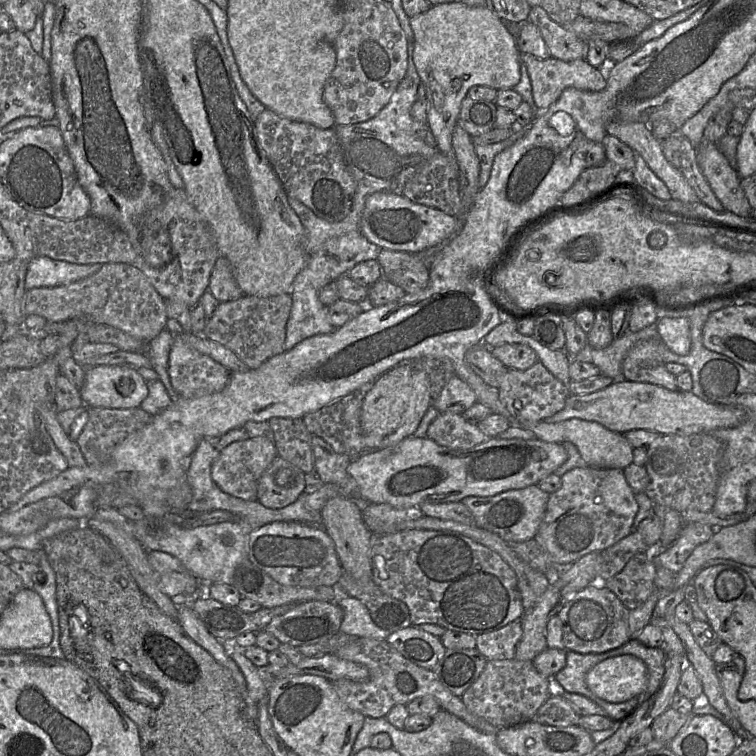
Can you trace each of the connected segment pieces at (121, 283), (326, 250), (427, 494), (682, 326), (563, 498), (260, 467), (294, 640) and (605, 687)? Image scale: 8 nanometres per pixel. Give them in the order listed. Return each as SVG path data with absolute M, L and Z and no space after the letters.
M105 263L98 272L67 285L27 290L24 310L26 315L38 315L47 322L87 318L118 328L147 343L165 329L168 319L165 299L146 275L130 263Z
M360 231L330 238L317 251L308 255L307 263L296 276L291 290L292 308L286 326L284 350L288 351L301 341L320 334L328 334L336 328L330 321L328 306L319 300L319 291L336 281L342 275L348 275L349 271L358 263L367 260L377 260L383 248L370 242Z
M409 436L394 446L366 451L354 457L348 466L348 474L357 483L360 500L407 508L419 507L423 503L457 502L468 496L488 497L537 485L563 465L567 458L562 443L537 438L490 437L469 449L452 450L427 437Z
M662 316L656 322L657 331L667 347L678 355L691 349L690 320L687 317Z
M576 467L561 476L559 490L550 494L536 539L555 563L569 566L591 552L602 552L628 536L639 506L623 469Z
M249 437L233 442L219 451L219 456L211 468L212 480L226 494L246 501L255 501L258 480L276 456L274 442L265 437Z
M308 601L297 603L285 614L274 617L264 631L273 635L280 643L293 647L317 644L340 631L343 610L335 602Z
M621 655L596 664L587 673L586 684L599 698L621 703L642 694L647 679L647 667L642 660L632 655Z

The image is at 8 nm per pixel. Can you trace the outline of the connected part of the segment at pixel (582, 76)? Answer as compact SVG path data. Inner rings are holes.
M520 53L520 59L527 69L531 81L533 99L540 110L546 110L554 104L567 88L599 92L607 85L605 70L595 68L585 59L563 61L552 56L547 59L541 59L528 53Z

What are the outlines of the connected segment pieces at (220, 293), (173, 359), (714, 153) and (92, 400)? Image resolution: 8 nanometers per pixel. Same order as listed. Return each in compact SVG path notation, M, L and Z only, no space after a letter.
M219 257L213 267L208 290L220 303L244 296L229 261L224 257Z
M175 337L169 353L168 373L177 395L186 399L221 391L232 374L211 357Z
M703 141L697 150L697 161L724 209L741 217L750 217L753 209L741 187L743 178L717 144Z
M113 365L87 367L79 392L90 408L113 409L139 407L148 395L146 381L136 370Z

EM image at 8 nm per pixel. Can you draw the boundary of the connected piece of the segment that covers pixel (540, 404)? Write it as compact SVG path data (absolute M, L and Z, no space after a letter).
M541 362L526 370L508 369L499 389L499 399L507 408L512 420L520 425L545 420L565 406L571 395L568 386L558 380Z

